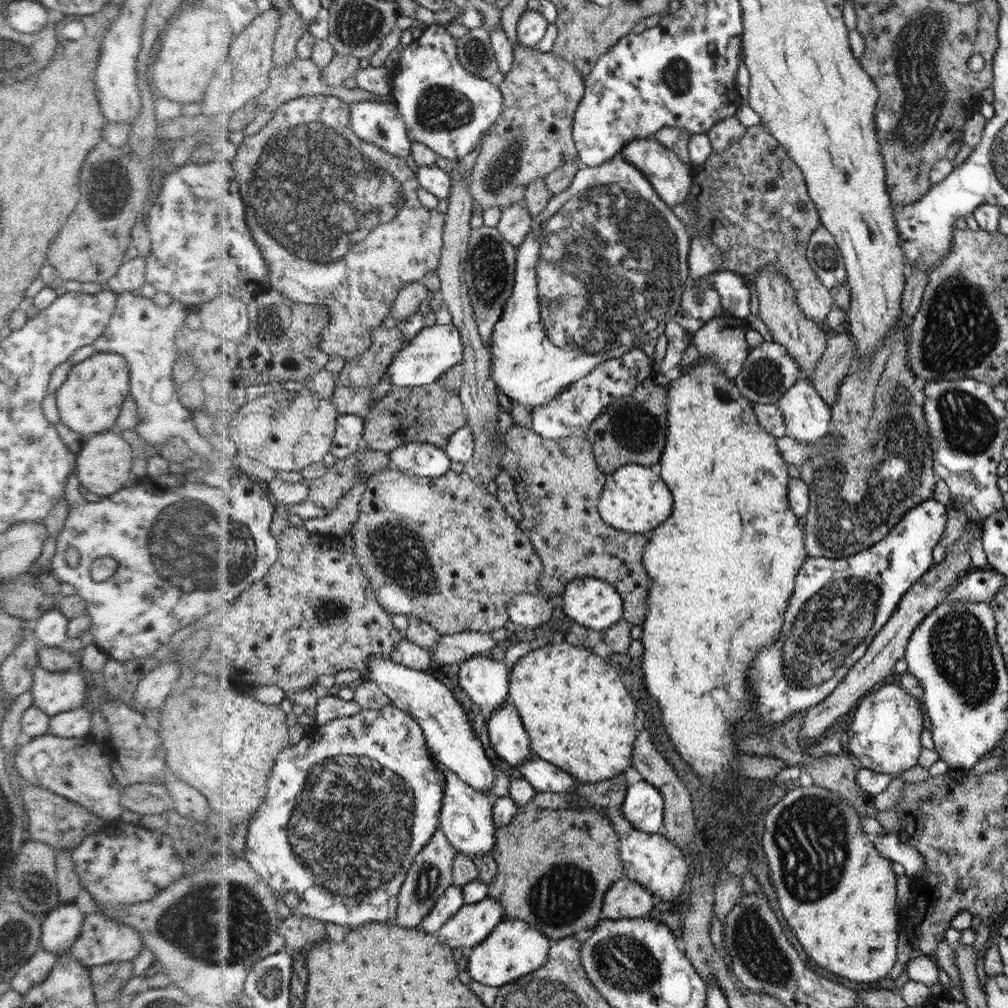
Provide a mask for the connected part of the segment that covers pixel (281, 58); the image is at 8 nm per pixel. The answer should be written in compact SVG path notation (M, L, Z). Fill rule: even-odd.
M292 6L281 16L280 28L274 40L275 67L288 66L298 58L298 42L308 32L308 24Z

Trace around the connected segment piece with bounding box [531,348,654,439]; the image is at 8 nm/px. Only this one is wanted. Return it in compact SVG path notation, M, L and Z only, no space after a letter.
M632 349L625 355L610 358L588 375L573 382L565 392L558 393L553 401L531 410L532 430L537 431L545 439L559 439L578 435L586 435L592 421L613 400L626 398L644 379L652 377L654 361L646 355L644 349Z

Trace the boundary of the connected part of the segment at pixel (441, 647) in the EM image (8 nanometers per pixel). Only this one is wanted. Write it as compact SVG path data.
M466 631L439 636L432 653L441 664L457 664L476 654L486 654L496 646L496 640L488 633Z

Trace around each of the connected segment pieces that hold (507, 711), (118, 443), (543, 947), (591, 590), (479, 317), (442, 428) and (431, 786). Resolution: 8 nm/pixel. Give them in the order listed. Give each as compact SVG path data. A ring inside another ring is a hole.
M509 701L500 710L496 710L496 712L486 716L489 740L498 758L503 759L506 763L513 766L524 765L535 758L535 754L529 743L529 733L521 721L521 715L517 707Z
M116 430L102 431L86 439L77 454L75 473L80 484L89 491L103 497L114 494L129 480L132 459L135 456L133 448L126 442L122 432Z
M506 919L500 921L490 936L473 947L467 960L468 972L472 980L500 988L509 985L517 978L525 977L544 966L549 960L548 948L552 940L548 940L542 931L534 930L529 922L522 919Z
M574 578L561 594L566 616L586 629L603 632L624 618L624 599L603 578Z
M482 225L471 229L471 235L466 251L466 286L468 297L472 306L478 333L490 348L493 341L493 331L497 322L504 313L505 303L513 295L515 284L517 248L506 239L497 227Z
M440 382L418 387L394 387L387 397L376 402L365 417L365 445L372 449L392 453L399 446L410 443L432 443L439 447L447 447L451 438L465 426L470 426L469 414L458 391L451 390Z
M394 704L380 710L363 709L360 714L353 717L337 718L328 724L316 725L307 729L299 744L285 748L280 754L270 778L268 796L249 824L236 836L242 855L262 874L261 876L280 898L286 898L290 892L298 894L301 906L295 910L296 913L306 914L324 922L344 924L347 929L350 926L360 928L360 926L366 926L372 922L393 922L398 914L398 907L401 905L402 888L409 878L410 868L416 857L433 841L442 824L441 817L446 792L449 789L449 779L445 770L435 762L433 756L422 725L410 713ZM328 874L330 874L330 890L332 892L328 892L326 888L322 888L318 884L318 880L320 880L324 886L328 886Z

